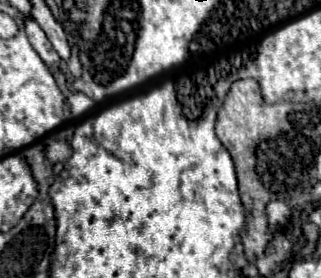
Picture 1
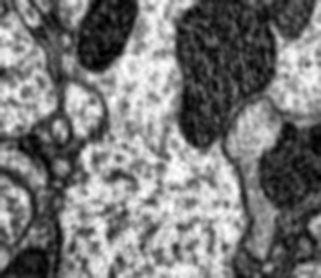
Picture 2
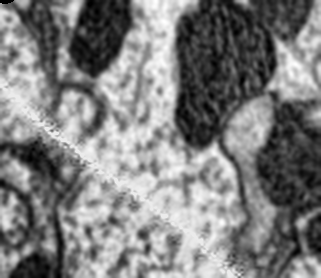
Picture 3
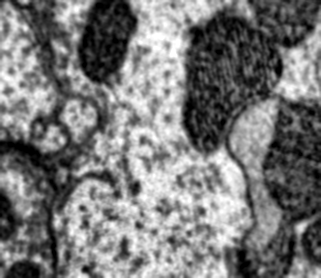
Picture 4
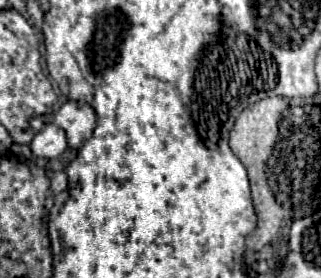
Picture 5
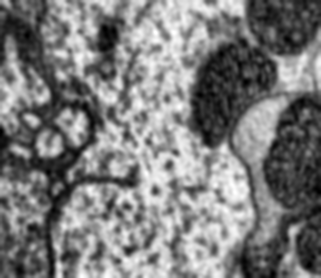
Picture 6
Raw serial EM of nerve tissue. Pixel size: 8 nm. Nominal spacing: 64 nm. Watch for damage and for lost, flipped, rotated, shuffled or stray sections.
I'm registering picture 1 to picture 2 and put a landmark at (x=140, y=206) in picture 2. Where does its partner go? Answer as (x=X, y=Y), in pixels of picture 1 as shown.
(x=135, y=193)

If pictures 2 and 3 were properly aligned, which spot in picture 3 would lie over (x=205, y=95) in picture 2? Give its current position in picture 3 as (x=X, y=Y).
(x=201, y=91)

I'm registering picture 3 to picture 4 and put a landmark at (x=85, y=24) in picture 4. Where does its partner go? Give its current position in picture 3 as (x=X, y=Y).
(x=81, y=20)

